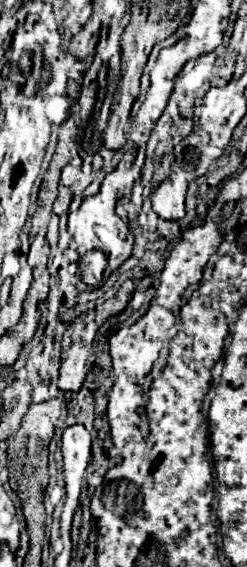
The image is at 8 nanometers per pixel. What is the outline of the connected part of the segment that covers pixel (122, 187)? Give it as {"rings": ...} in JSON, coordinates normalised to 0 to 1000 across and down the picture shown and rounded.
{"rings":[[[441,303],[417,321],[409,321],[409,335],[385,342],[385,346],[360,346],[336,353],[328,367],[296,377],[287,384],[287,406],[296,406],[296,420],[312,427],[312,444],[320,451],[336,451],[352,441],[377,441],[377,437],[401,437],[433,448],[433,459],[441,459],[441,469],[433,469],[433,480],[457,480],[474,476],[522,451],[530,451],[530,441],[538,441],[538,423],[522,427],[522,399],[466,377],[466,356],[498,346],[498,342],[522,342],[538,325],[555,321],[563,314],[466,314],[466,303]]]}

